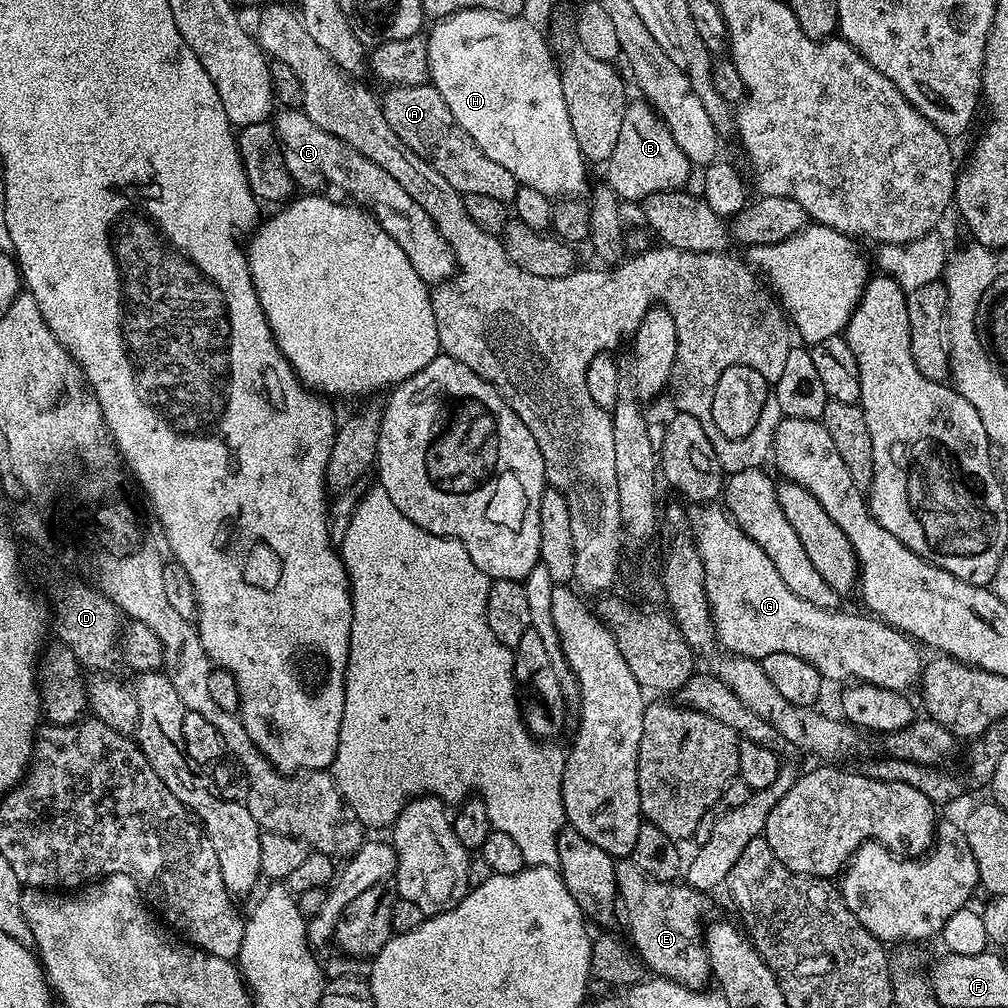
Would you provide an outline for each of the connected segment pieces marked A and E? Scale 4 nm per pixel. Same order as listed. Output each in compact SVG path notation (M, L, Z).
M431 83L414 86L401 84L389 87L385 92L388 93L382 96L380 108L384 111L386 122L390 122L390 130L402 138L411 152L434 166L434 170L438 170L438 174L442 174L442 178L446 178L456 192L482 194L505 202L515 201L518 185L514 174L482 154L474 138L470 138L470 134L458 126L454 114L450 114L450 106L446 106L442 94L438 94Z
M620 858L616 860L616 891L618 893L618 904L622 909L622 920L628 927L627 939L634 949L637 957L643 960L649 969L652 968L657 977L673 980L675 984L681 984L687 988L697 990L709 983L712 968L708 965L708 955L700 939L702 936L702 923L700 919L704 916L708 904L705 893L695 891L684 882L669 882L667 880L655 880L650 878L631 858Z

